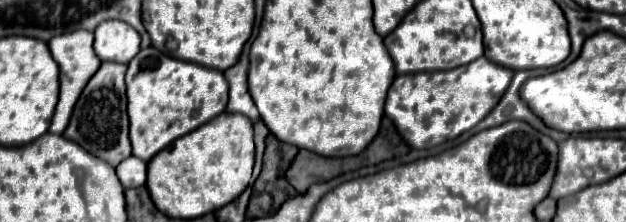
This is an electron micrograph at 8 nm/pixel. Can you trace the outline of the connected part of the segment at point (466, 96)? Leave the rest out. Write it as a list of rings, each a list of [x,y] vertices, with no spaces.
[[[486,57],[448,71],[396,75],[388,89],[384,113],[392,119],[408,147],[428,149],[470,131],[478,121],[482,121],[500,101],[500,95],[504,95],[512,75],[512,69],[496,65]]]

